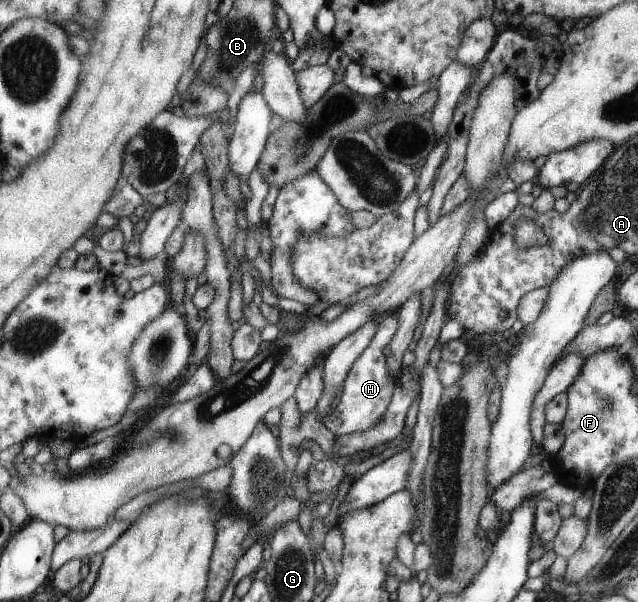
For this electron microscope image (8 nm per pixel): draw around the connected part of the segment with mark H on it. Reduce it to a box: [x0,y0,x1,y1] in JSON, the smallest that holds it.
[321,312,398,436]

